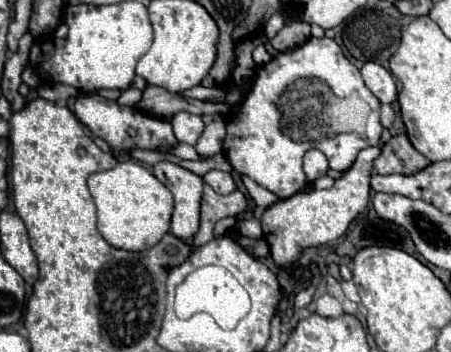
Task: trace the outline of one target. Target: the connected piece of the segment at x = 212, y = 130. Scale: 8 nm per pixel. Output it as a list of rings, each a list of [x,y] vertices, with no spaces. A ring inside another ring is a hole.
[[[214,117],[214,121],[210,121],[204,129],[204,133],[200,135],[198,143],[196,143],[196,151],[200,157],[212,157],[216,153],[222,151],[222,141],[224,141],[224,119],[222,117]]]

